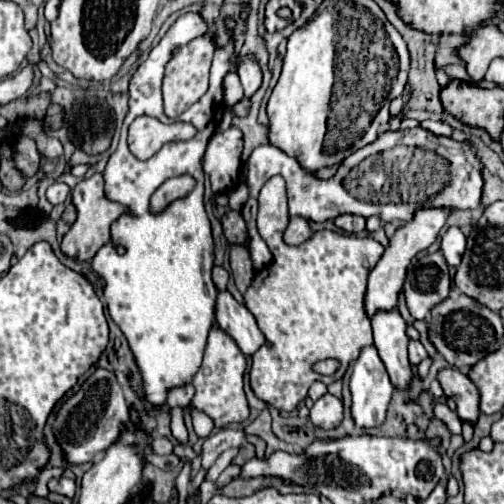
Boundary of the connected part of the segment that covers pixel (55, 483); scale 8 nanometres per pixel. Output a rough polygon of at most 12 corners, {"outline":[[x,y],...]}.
{"outline":[[52,479],[50,491],[73,499],[76,483],[72,479]]}

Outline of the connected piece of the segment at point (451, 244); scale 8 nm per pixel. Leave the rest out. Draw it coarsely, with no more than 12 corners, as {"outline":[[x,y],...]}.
{"outline":[[458,227],[442,235],[440,251],[448,265],[460,265],[466,235]]}

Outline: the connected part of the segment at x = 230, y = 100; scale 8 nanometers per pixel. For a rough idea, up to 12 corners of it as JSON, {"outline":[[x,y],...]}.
{"outline":[[226,75],[224,99],[226,105],[238,103],[244,97],[238,75]]}

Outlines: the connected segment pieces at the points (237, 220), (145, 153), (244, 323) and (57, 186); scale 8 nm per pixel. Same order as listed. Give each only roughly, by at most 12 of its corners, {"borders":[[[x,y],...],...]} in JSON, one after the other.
{"borders":[[[238,211],[222,217],[228,243],[242,245],[248,239],[244,219]],[[136,117],[128,147],[150,159],[162,143],[188,141],[190,123],[164,125],[154,117]],[[215,265],[216,321],[244,355],[266,337],[254,315],[226,291],[228,271]],[[56,181],[48,187],[46,197],[52,205],[64,203],[70,187]]]}

